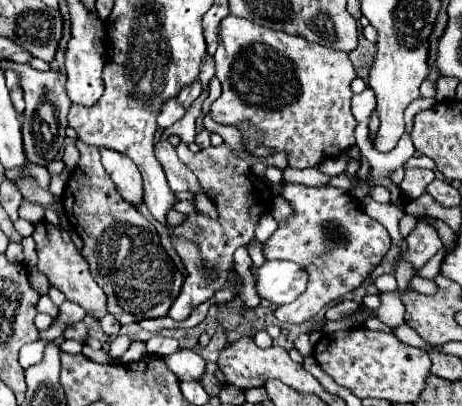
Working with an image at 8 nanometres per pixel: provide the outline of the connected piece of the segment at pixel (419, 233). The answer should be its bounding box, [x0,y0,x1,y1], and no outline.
[407,218,443,268]

